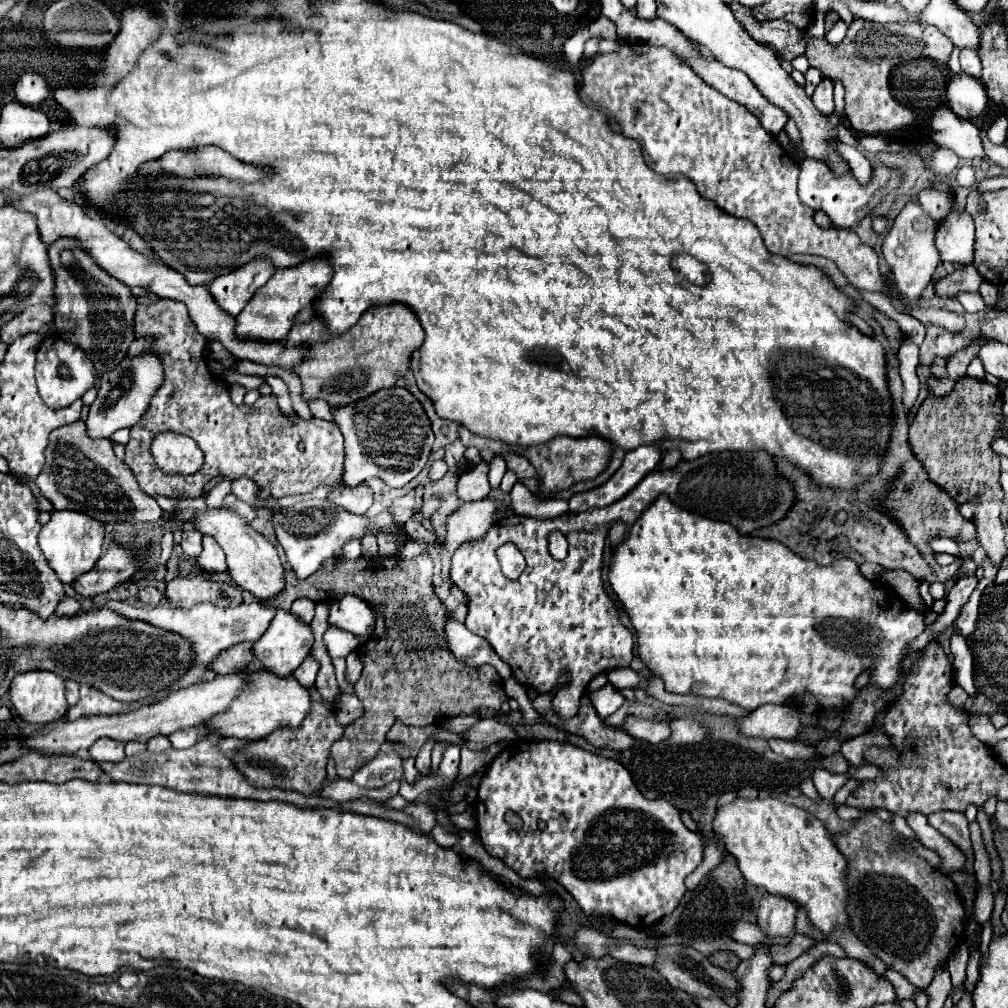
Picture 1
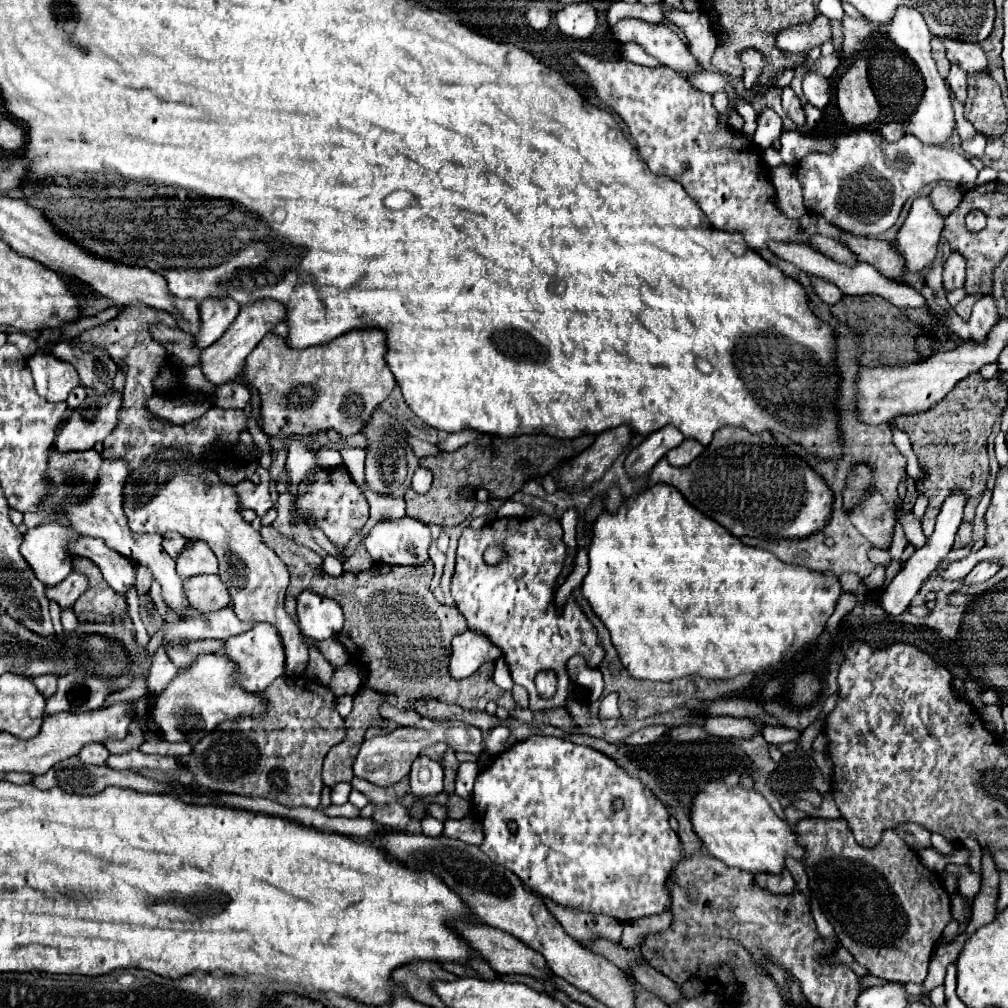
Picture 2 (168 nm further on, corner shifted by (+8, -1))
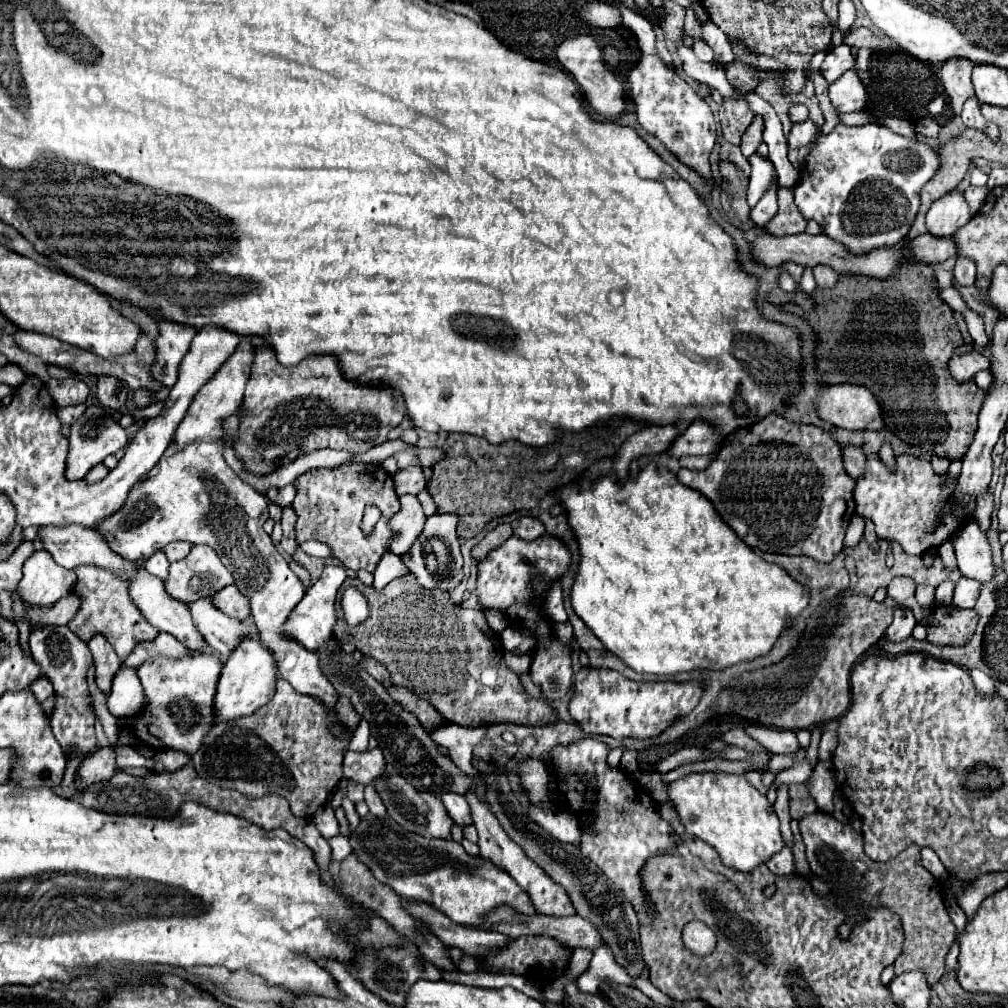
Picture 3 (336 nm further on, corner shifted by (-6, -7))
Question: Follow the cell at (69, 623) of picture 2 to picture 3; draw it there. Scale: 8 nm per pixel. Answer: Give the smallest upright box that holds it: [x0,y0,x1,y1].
[88,634,120,690]

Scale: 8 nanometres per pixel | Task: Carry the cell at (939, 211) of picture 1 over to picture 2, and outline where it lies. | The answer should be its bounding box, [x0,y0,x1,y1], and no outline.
[930,184,962,218]

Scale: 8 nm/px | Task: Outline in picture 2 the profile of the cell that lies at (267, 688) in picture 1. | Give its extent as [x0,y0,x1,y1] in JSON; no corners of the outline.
[148,652,266,744]

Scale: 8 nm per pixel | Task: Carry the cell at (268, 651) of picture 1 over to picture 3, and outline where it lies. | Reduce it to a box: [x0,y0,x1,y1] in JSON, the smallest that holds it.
[214,638,278,722]

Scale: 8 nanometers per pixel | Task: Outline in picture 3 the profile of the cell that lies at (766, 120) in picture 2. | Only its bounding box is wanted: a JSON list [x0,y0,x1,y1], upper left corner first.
[786,120,818,148]

